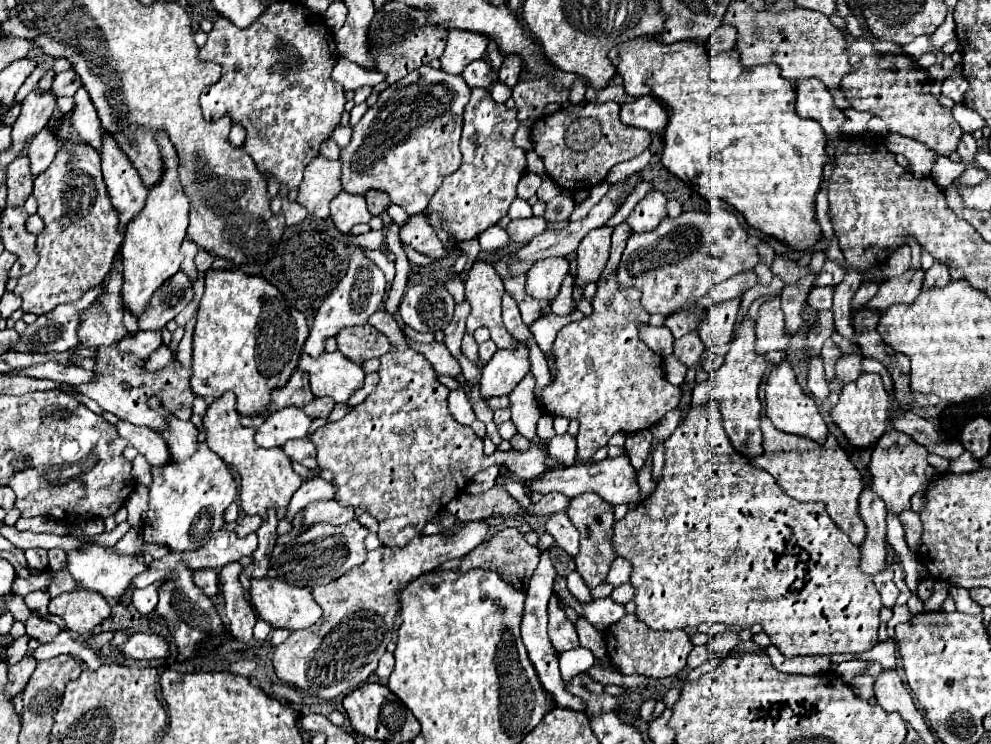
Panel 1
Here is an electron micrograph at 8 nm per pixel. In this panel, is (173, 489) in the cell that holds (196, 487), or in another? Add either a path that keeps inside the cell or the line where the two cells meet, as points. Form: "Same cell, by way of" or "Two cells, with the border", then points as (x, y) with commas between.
Same cell, by way of (177, 485)

